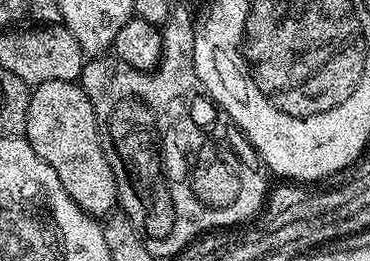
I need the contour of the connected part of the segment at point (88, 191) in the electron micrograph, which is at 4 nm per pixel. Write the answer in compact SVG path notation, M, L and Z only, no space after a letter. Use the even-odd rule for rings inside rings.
M61 80L33 85L24 138L38 157L56 170L60 186L68 190L72 202L76 202L80 210L95 218L105 218L119 207L116 178L98 140L96 114L81 83Z

